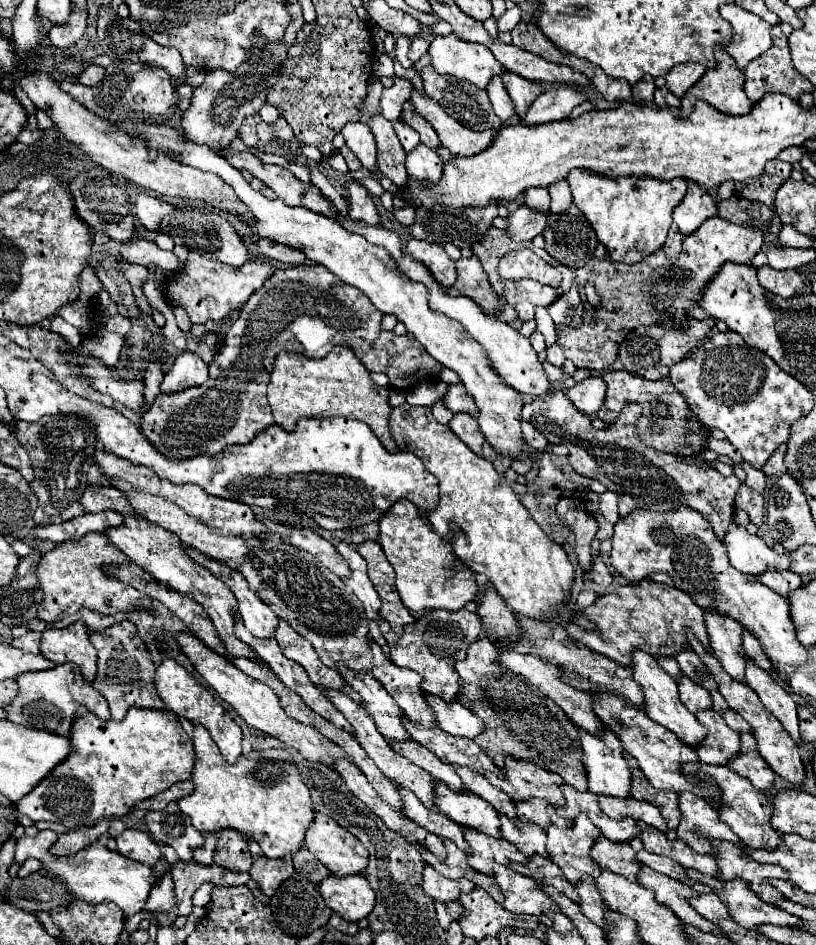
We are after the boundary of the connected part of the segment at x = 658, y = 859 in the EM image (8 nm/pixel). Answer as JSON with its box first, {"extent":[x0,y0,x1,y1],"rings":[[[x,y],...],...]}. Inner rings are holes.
{"extent":[629,838,687,882],"rings":[[[637,838],[637,840],[631,840],[629,846],[637,852],[637,860],[649,868],[653,868],[655,872],[661,872],[669,878],[675,878],[675,880],[681,880],[681,882],[687,882],[687,874],[685,874],[685,868],[681,868],[681,864],[677,864],[675,860],[669,860],[667,856],[657,856],[657,854],[651,854],[643,848],[643,842]]]}

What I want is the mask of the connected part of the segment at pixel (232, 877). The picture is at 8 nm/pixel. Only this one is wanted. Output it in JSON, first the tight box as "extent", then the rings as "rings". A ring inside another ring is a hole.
{"extent":[171,862,249,916],"rings":[[[181,862],[173,866],[171,870],[171,878],[173,878],[173,890],[175,890],[175,900],[177,906],[173,910],[175,916],[189,916],[191,914],[191,896],[195,894],[195,890],[205,884],[205,882],[213,882],[217,886],[239,886],[239,884],[247,884],[249,882],[249,874],[241,872],[225,872],[225,868],[217,868],[215,864],[211,868],[203,868],[197,862],[189,862],[181,868]]]}

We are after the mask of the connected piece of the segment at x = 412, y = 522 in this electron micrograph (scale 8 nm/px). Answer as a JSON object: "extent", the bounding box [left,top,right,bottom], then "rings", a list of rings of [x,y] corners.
{"extent":[377,500,479,610],"rings":[[[397,500],[379,522],[377,540],[395,570],[395,586],[401,602],[413,610],[459,610],[479,594],[477,574],[471,572],[451,550],[449,536],[437,536],[427,520],[417,514],[417,508],[409,500]]]}

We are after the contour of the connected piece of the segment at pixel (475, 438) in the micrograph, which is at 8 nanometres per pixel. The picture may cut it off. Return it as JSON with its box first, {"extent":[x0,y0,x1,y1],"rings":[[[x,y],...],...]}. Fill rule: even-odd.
{"extent":[449,414,485,454],"rings":[[[457,414],[457,416],[451,418],[449,428],[451,428],[475,454],[481,454],[481,446],[483,446],[483,442],[485,442],[485,438],[481,436],[481,432],[479,432],[477,422],[475,422],[473,416]]]}

